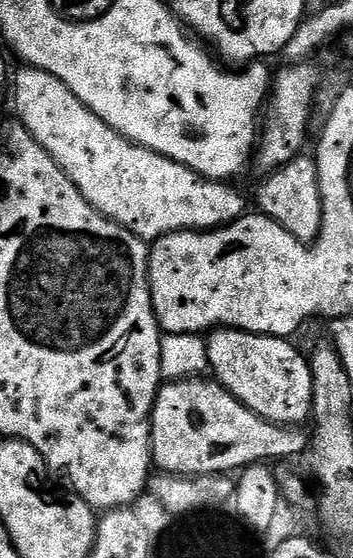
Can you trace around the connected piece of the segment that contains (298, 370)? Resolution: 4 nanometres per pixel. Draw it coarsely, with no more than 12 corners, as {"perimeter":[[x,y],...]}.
{"perimeter":[[217,329],[209,368],[247,409],[301,425],[309,360],[289,339]]}

